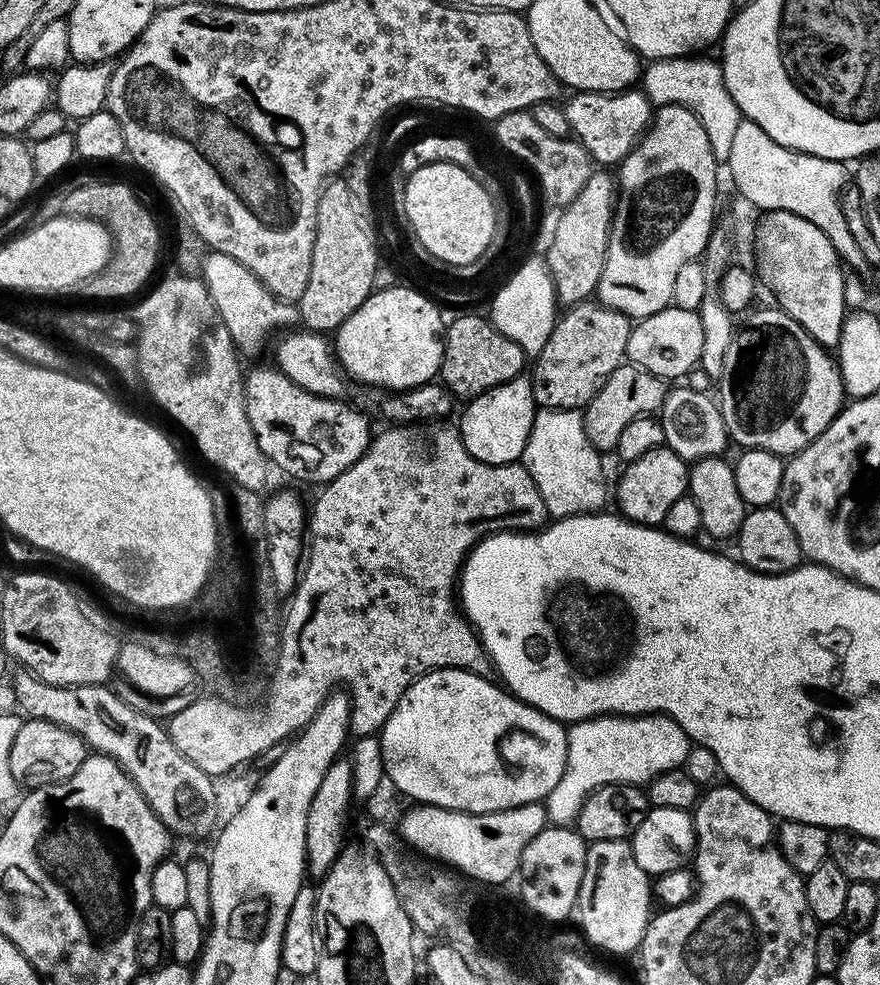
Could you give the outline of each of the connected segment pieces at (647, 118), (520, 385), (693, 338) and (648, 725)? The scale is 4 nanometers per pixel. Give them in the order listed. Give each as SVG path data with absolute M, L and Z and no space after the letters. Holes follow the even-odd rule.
M625 90L615 94L576 92L573 97L569 104L563 105L571 135L580 141L600 166L616 166L628 157L628 151L640 141L654 115L654 105L640 90Z
M516 377L473 397L467 406L460 422L461 440L467 452L488 465L517 463L524 455L538 411L531 379Z
M669 306L658 314L650 314L646 319L633 323L626 356L637 368L646 369L651 376L659 376L665 382L676 382L679 376L686 375L699 362L700 354L704 351L699 315Z
M649 714L643 717L643 720L639 716L595 716L592 720L581 720L578 727L569 727L566 770L562 774L558 786L554 786L554 790L550 790L547 800L543 801L547 819L556 826L575 825L586 798L594 790L611 784L639 784L644 786L655 776L661 776L664 772L677 771L681 766L684 766L688 760L689 745L687 743L684 743L685 745L668 744L668 728L678 738L684 736L682 726L673 724L670 717L659 714ZM639 724L644 724L644 728L648 732L656 732L656 744L624 744L624 740L631 738L632 728L638 727Z

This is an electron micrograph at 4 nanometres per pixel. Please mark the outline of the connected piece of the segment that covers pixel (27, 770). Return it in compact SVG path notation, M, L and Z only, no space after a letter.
M25 719L18 730L18 738L14 738L14 746L10 746L10 774L16 779L17 785L25 789L45 788L48 784L57 784L70 778L82 766L82 762L90 755L90 749L78 733L45 720Z

